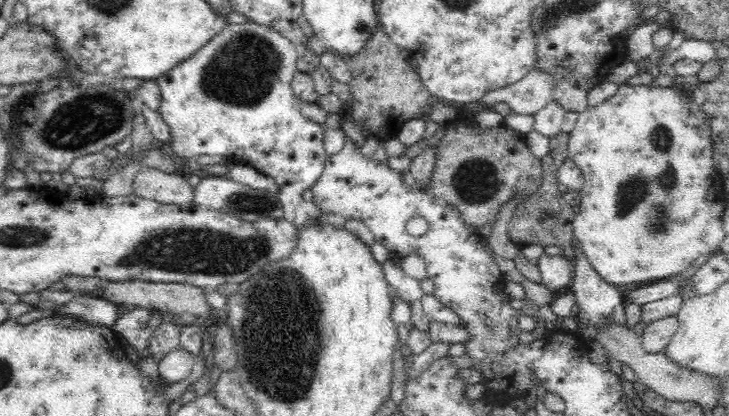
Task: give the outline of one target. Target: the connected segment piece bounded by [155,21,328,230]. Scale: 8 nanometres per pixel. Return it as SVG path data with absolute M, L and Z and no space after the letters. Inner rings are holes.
M250 21L228 23L190 58L166 70L155 81L160 89L158 115L170 129L170 140L165 150L171 156L184 160L223 156L270 176L279 187L284 219L298 230L304 230L310 224L324 224L320 209L314 203L307 203L302 194L312 189L319 180L328 156L324 146L326 129L300 115L301 100L296 98L291 85L296 71L295 46L274 29Z

